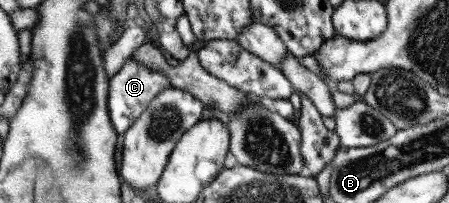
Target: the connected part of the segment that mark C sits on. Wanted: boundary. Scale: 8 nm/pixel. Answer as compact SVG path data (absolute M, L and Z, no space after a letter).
M132 57L127 60L123 69L111 79L109 89L109 110L113 126L118 134L125 135L133 123L148 109L149 103L155 100L161 91L169 87L176 87L176 85L172 84L171 79L165 77L163 73L153 71L142 62L136 62Z

